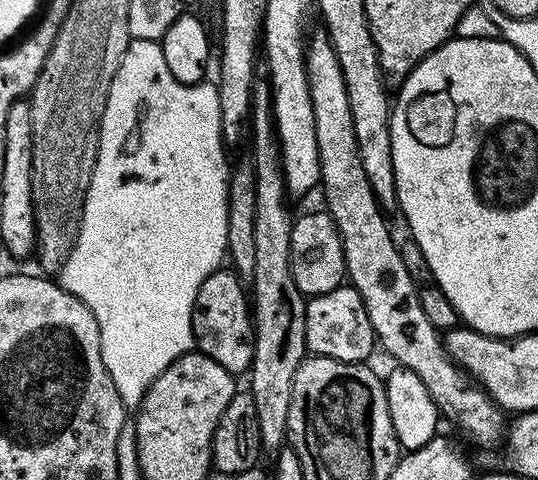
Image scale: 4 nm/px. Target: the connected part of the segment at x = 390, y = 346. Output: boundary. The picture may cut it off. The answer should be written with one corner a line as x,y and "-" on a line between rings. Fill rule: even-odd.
317,30
313,36
311,33
304,49
304,69
310,102
314,106
314,134
318,134
319,187
324,188
323,207
334,218
334,226
338,226
347,279
351,287
358,290
366,306
379,347
391,354
399,367
409,368
422,378
422,386
430,390
436,410
445,421
453,420
484,444
492,443
499,436
501,439
506,432
505,413
464,369
446,355
441,333
422,310
418,284
412,281
392,241
392,232
384,221
385,213
366,178
366,170
362,170
358,138
354,138
350,98
346,98
346,78
342,78
338,54
334,54
334,46
323,31

